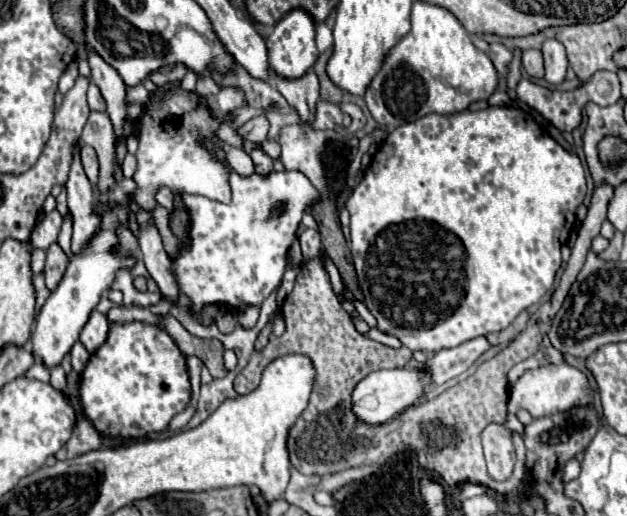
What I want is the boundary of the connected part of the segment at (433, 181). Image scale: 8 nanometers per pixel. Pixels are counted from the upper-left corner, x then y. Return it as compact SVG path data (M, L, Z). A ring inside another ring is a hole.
M490 106L486 110L464 110L450 116L428 114L420 120L398 126L378 146L370 170L346 202L352 234L350 252L354 258L358 284L364 294L364 304L376 316L378 330L400 338L402 344L412 352L422 350L426 354L434 354L442 348L454 348L472 338L486 336L488 332L504 330L522 310L540 302L542 296L552 288L554 276L562 264L560 246L570 236L570 226L574 226L576 222L576 210L582 204L584 196L586 176L580 158L564 150L526 110L514 106Z

